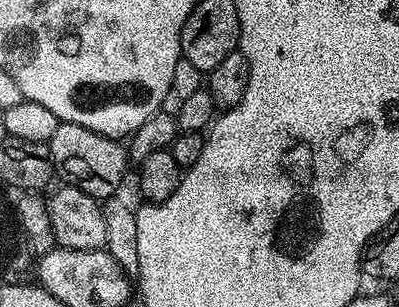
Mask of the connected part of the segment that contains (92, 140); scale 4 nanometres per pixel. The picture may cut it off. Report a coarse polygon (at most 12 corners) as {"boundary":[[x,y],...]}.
{"boundary":[[60,122],[48,146],[69,185],[111,198],[130,159],[115,137]]}

